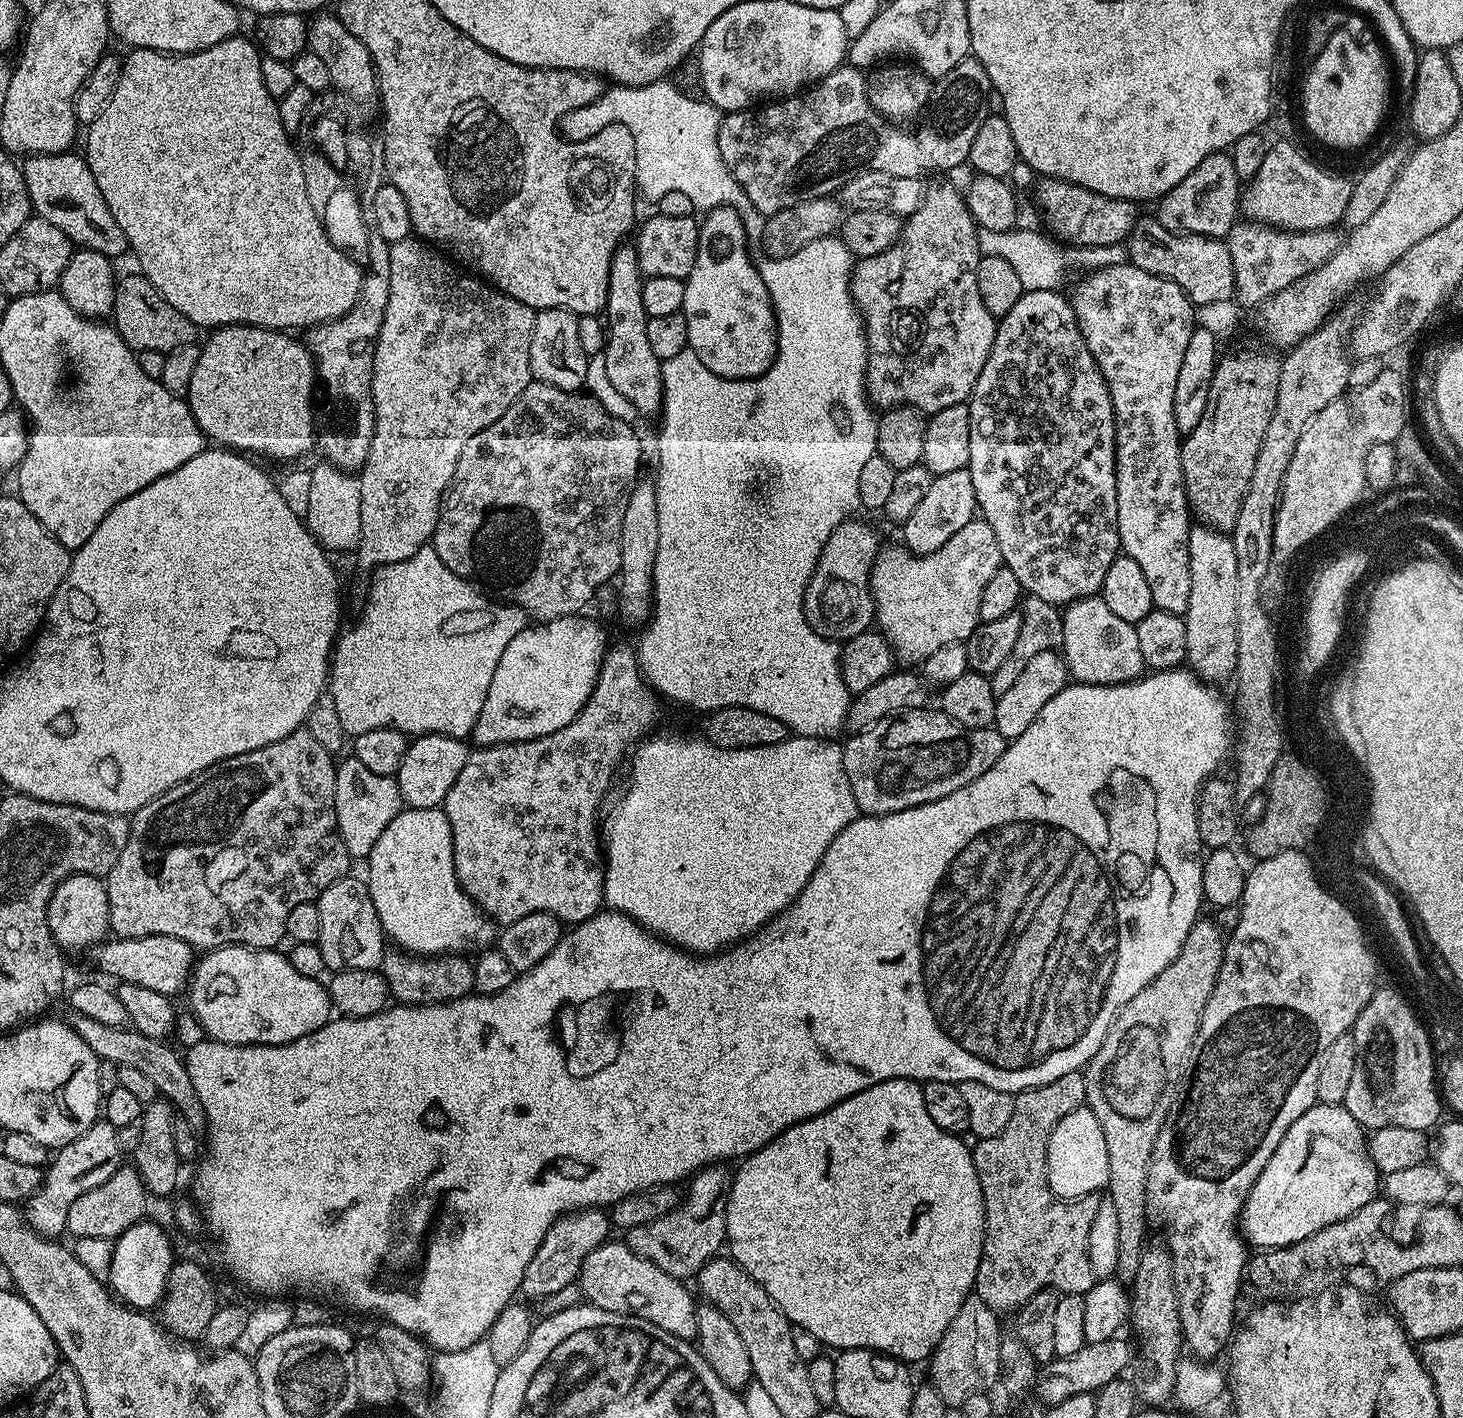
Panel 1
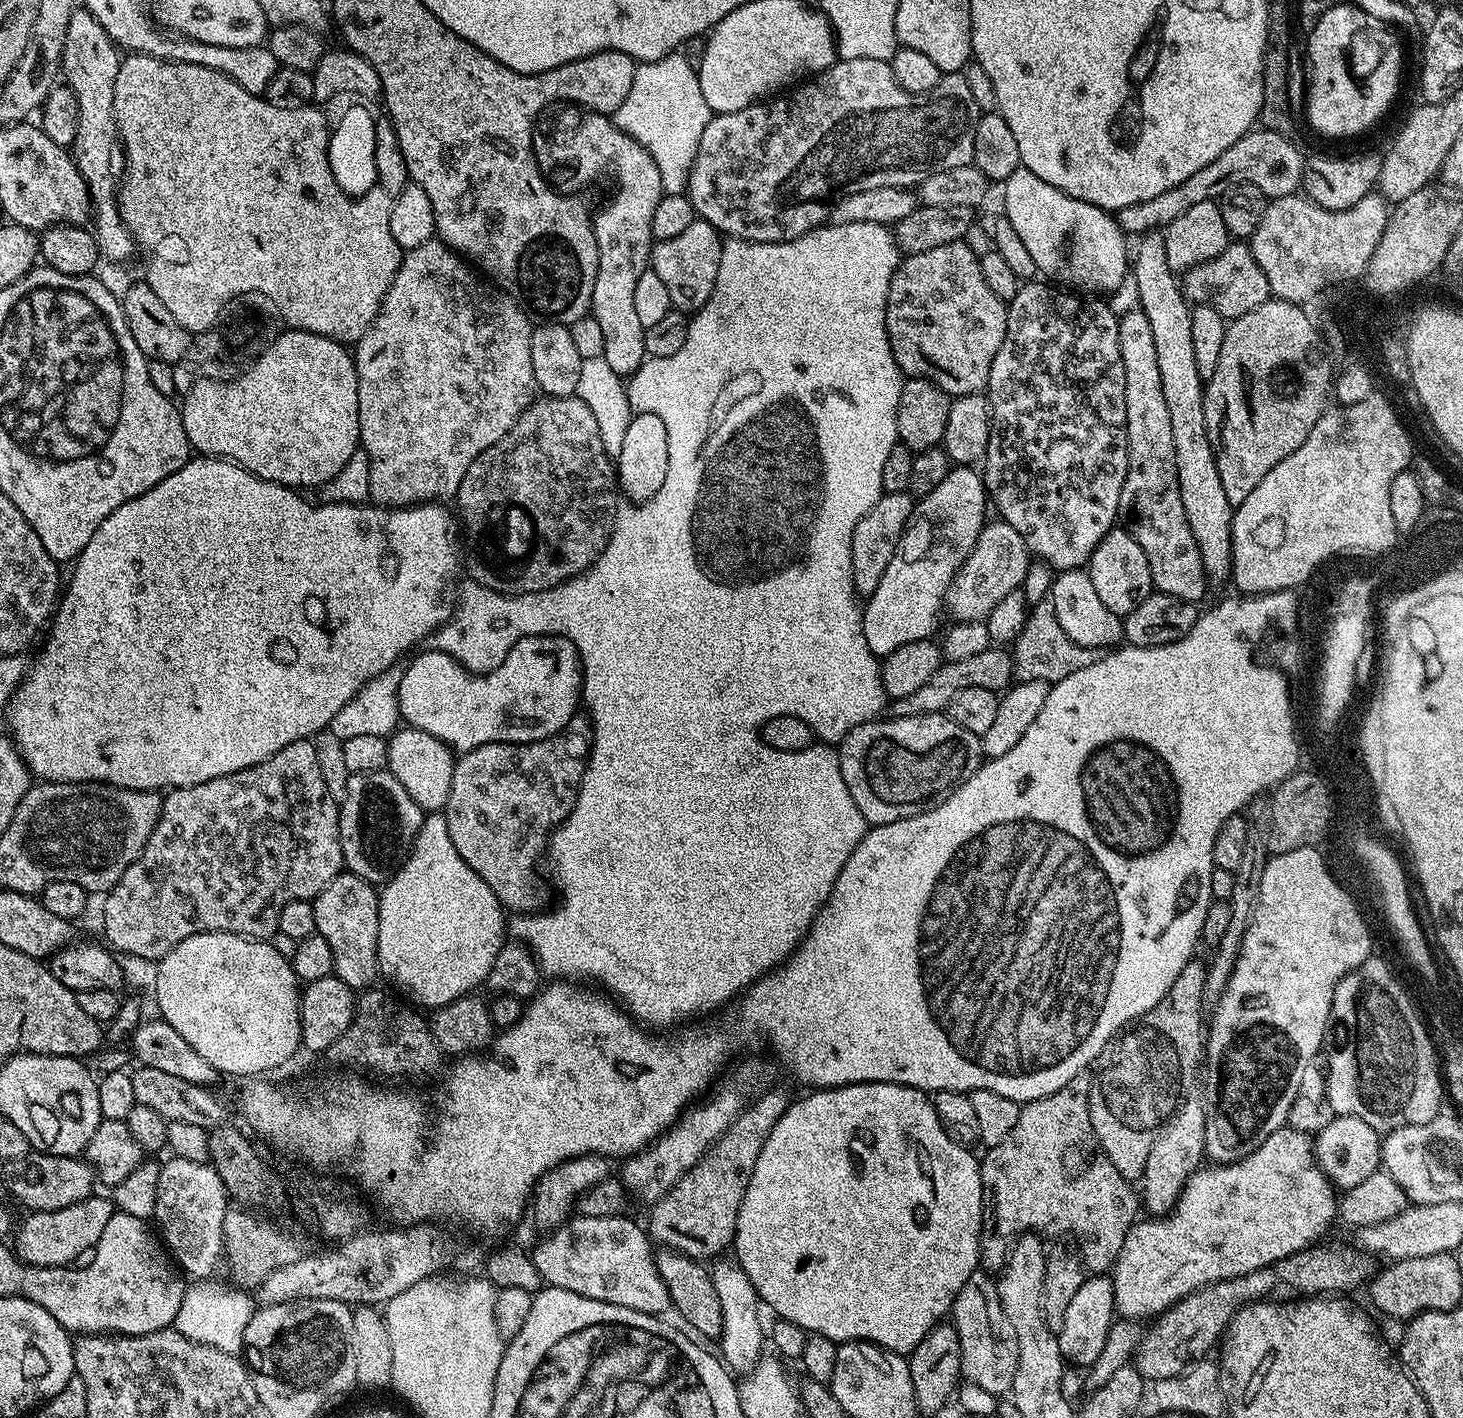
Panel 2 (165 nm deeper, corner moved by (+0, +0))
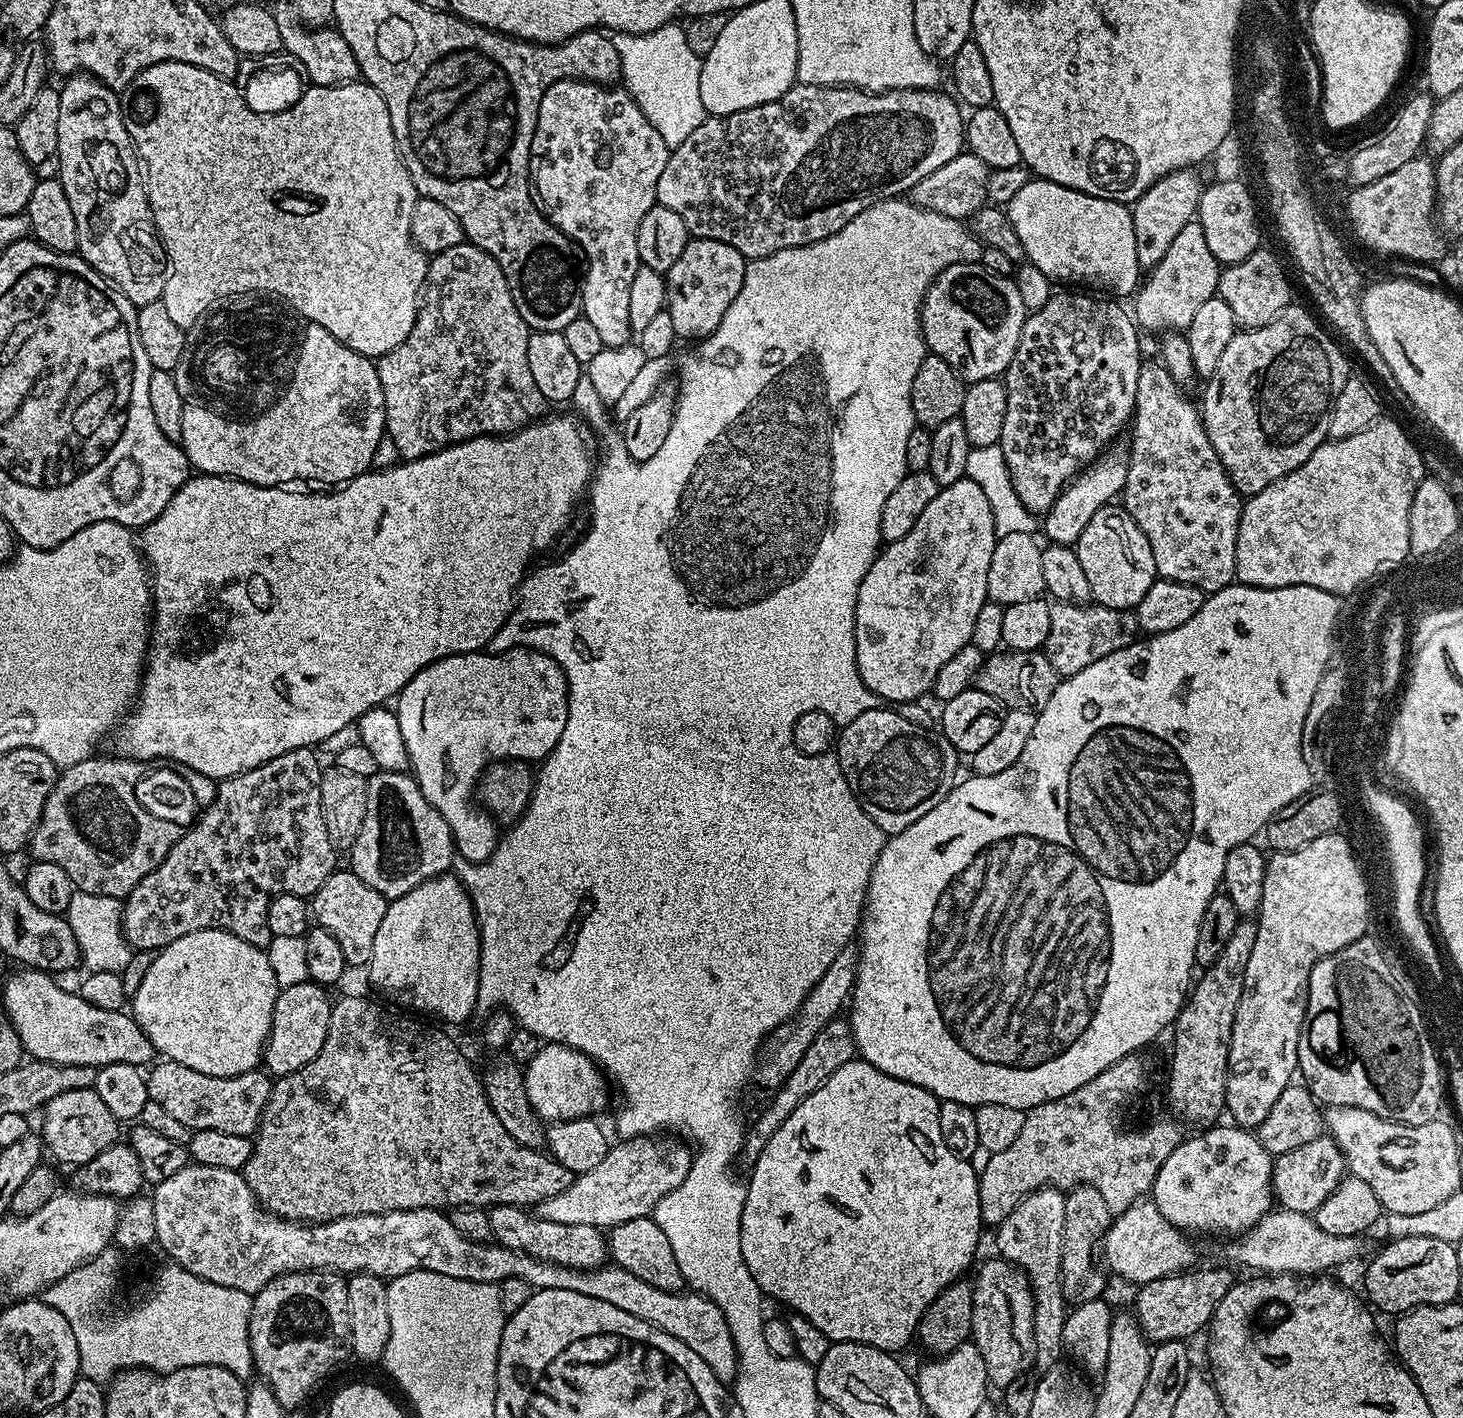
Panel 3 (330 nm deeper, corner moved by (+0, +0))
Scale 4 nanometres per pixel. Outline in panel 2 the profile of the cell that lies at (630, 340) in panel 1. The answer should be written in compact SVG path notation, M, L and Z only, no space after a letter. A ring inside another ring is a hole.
M571 102L549 104L536 119L532 131L532 153L536 155L536 164L545 180L561 194L576 194L587 184L592 184L612 164L612 172L620 183L620 189L612 196L612 201L592 216L592 229L598 242L598 278L594 282L592 295L592 310L590 315L602 326L602 335L606 342L603 357L607 365L621 378L631 377L637 372L646 359L644 354L645 326L638 320L634 310L634 289L638 278L650 268L653 238L650 221L654 219L654 206L658 206L660 197L665 195L662 186L662 176L658 174L658 166L646 148L643 148L634 138L627 136L615 119L609 118L603 112L589 112L583 107Z

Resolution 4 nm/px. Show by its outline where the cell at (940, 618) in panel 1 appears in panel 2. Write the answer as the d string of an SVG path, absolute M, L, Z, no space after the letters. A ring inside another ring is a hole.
M1002 519L993 520L993 524L992 521L985 523L978 534L974 550L960 567L958 574L952 579L951 588L948 589L946 608L949 613L952 611L953 621L987 621L990 610L994 610L994 606L998 606L998 602L1002 602L1006 594L1021 587L1028 573L1030 553L1026 542L1022 542L1022 534L1018 534L1014 526Z

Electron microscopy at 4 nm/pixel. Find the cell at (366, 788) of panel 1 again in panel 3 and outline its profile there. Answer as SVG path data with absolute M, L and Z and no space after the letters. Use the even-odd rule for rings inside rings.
M378 771L367 782L366 818L362 818L362 830L358 830L358 838L350 849L352 855L350 870L355 876L362 878L366 886L374 886L374 890L378 890L378 894L382 894L388 901L396 900L404 894L409 894L410 890L421 886L427 880L447 873L453 867L452 831L446 818L442 818L442 814L438 814L438 810L434 810L434 806L426 802L422 790L416 784L415 776L407 771Z

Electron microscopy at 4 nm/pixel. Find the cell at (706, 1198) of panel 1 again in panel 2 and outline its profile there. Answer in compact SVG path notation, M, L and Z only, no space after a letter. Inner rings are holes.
M769 1087L732 1123L721 1140L689 1172L682 1174L661 1200L651 1205L646 1231L660 1248L672 1248L692 1260L704 1262L707 1256L718 1255L727 1244L729 1247L735 1241L736 1219L754 1174L758 1154L762 1154L762 1146L766 1146L770 1130L774 1130L778 1118L786 1114L794 1099L793 1093L776 1087Z

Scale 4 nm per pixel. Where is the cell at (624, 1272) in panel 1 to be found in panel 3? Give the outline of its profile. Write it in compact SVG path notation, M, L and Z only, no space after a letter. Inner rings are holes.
M497 1204L487 1209L492 1227L492 1240L510 1250L530 1254L558 1266L578 1270L599 1268L606 1260L606 1236L594 1226L566 1226L566 1222L546 1222L520 1206Z

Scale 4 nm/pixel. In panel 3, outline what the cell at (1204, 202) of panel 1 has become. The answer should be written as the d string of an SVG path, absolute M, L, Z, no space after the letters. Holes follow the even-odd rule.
M1198 222L1182 226L1170 250L1166 250L1162 262L1150 269L1135 293L1134 319L1137 325L1148 334L1186 330L1194 318L1194 313L1211 296L1217 295L1221 271L1222 265L1216 261L1214 254L1210 254L1210 246L1206 246L1206 234L1202 234L1202 226Z

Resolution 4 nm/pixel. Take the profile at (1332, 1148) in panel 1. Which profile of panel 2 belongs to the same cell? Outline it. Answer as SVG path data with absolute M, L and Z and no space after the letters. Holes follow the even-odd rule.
M1287 1126L1279 1128L1245 1160L1197 1168L1171 1212L1163 1218L1141 1219L1132 1225L1126 1242L1122 1242L1116 1267L1110 1273L1116 1311L1125 1320L1144 1322L1147 1316L1159 1317L1183 1296L1200 1288L1250 1274L1259 1268L1271 1268L1282 1258L1313 1247L1337 1216L1338 1192L1316 1162L1313 1137Z

